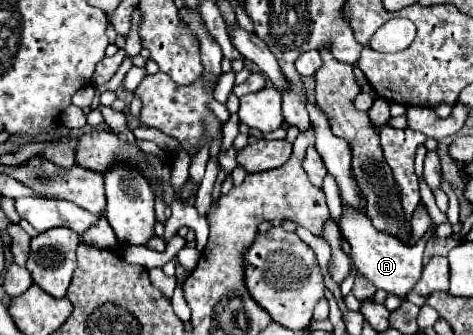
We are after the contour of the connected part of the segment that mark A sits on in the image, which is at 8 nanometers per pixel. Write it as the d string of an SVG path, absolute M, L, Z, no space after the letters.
M343 207L343 219L341 219L339 227L341 227L341 233L345 235L345 239L351 243L351 257L353 257L359 273L363 273L375 287L385 289L387 293L397 295L405 301L409 295L409 289L413 289L413 285L417 285L417 281L421 277L421 269L423 269L421 257L423 257L427 239L431 235L432 226L413 247L405 247L401 241L389 237L387 233L379 233L377 229L373 229L369 217L363 211Z

